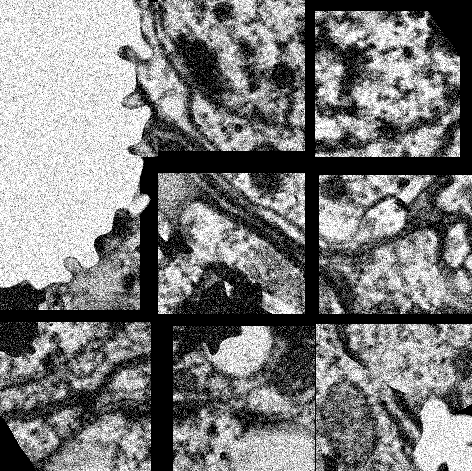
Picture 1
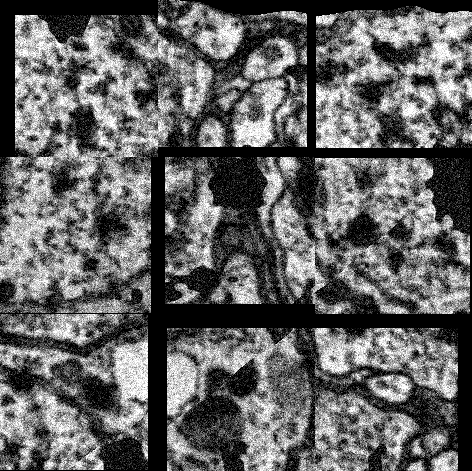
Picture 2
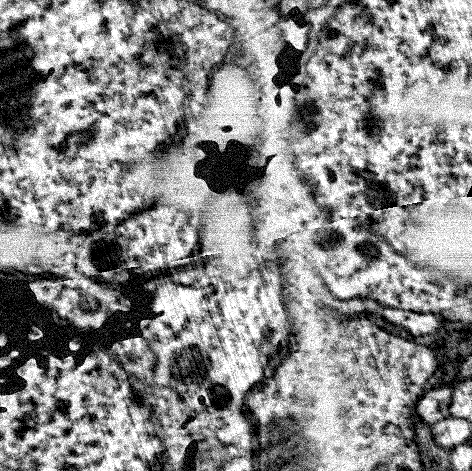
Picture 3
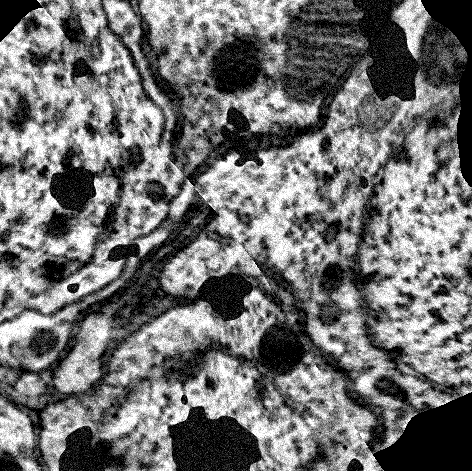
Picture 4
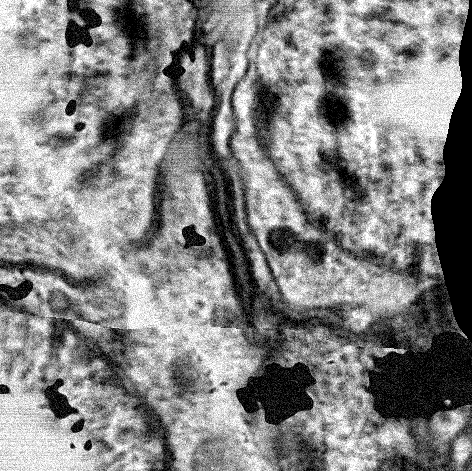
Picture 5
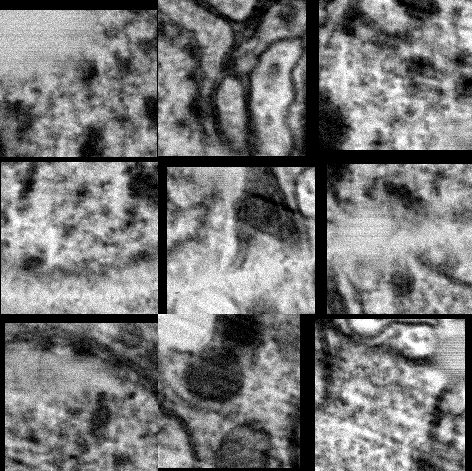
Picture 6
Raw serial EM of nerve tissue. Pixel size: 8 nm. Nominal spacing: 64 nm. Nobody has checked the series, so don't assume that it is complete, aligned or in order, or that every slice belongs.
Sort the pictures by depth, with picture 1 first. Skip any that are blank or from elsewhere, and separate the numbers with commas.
1, 6, 2, 5, 3, 4

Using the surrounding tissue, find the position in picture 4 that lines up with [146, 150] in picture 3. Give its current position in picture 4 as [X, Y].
[194, 380]

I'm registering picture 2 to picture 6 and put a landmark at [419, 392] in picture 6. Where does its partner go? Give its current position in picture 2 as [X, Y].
[386, 439]

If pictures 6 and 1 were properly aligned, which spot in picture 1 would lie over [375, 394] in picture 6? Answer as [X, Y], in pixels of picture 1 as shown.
[384, 282]

